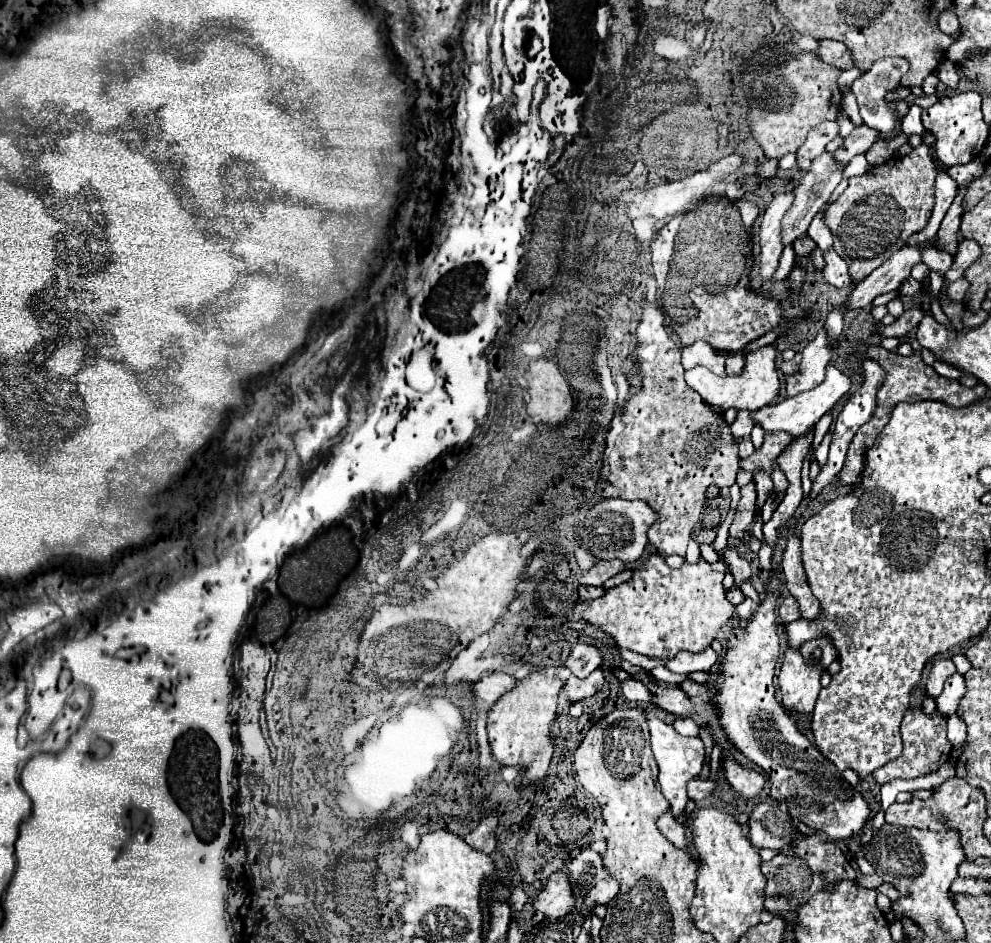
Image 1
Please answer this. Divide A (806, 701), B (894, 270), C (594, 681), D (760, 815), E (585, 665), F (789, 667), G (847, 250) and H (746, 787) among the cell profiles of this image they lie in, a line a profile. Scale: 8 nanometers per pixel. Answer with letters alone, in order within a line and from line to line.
A F
B
C
D
E
G
H

